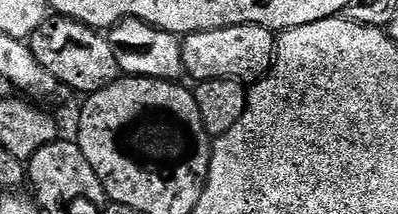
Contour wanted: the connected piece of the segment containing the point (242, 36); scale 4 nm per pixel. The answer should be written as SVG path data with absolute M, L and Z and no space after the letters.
M236 25L215 31L190 33L181 42L185 73L200 83L211 79L227 79L252 83L264 77L273 65L273 55L277 51L274 30L258 25Z

